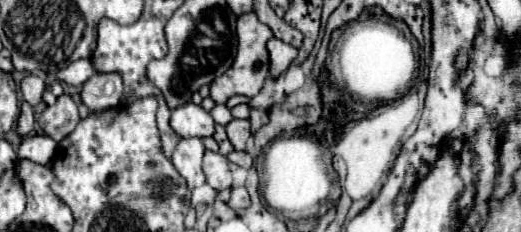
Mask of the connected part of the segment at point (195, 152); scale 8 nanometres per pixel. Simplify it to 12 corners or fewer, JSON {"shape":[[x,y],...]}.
{"shape":[[181,138],[173,166],[193,190],[205,184],[199,138]]}

